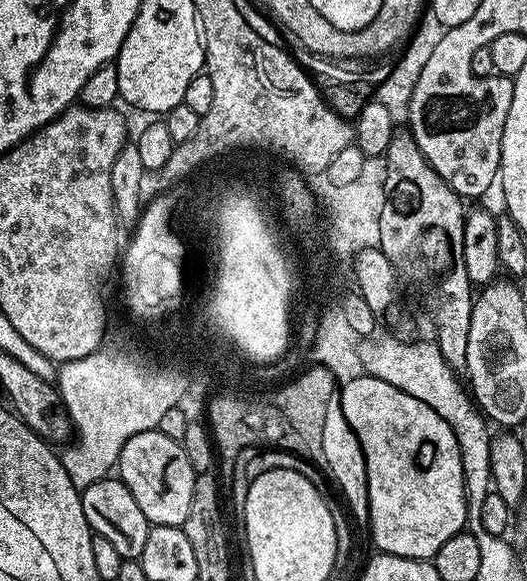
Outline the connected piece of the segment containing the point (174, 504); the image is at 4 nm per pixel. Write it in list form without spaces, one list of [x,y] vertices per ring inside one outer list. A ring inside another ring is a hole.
[[[159,429],[137,432],[133,440],[121,448],[117,467],[119,481],[133,492],[133,500],[145,512],[152,526],[183,526],[189,516],[197,473],[190,466],[181,442],[163,435]]]

